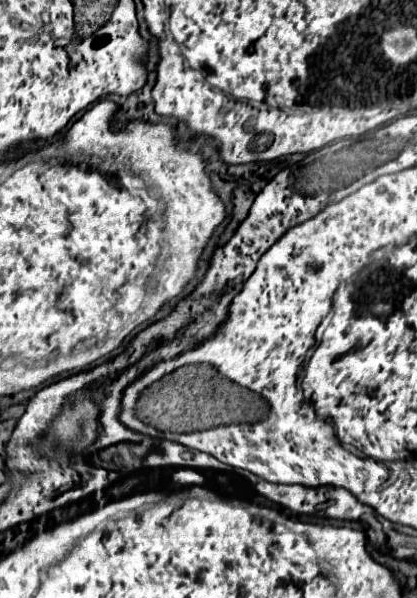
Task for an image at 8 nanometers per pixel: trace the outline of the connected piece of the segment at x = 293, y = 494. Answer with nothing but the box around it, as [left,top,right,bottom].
[255,479,337,515]

